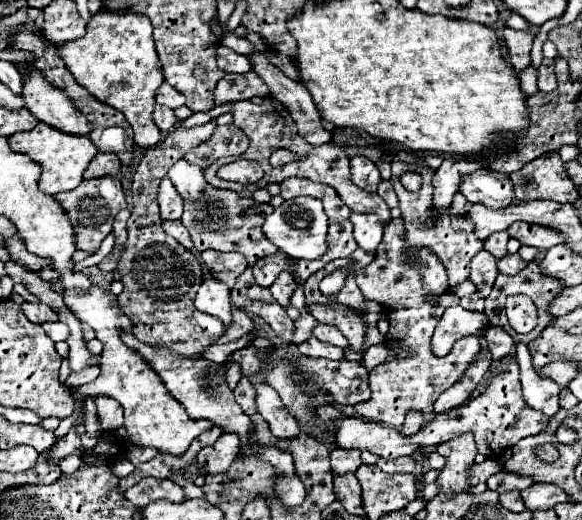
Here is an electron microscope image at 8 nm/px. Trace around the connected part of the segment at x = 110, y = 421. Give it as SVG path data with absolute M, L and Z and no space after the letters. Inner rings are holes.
M100 397L100 403L96 403L96 409L98 409L98 417L104 431L116 431L124 423L122 407L114 399Z

